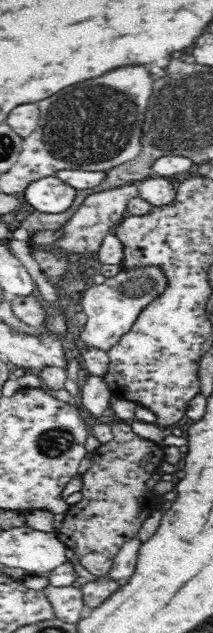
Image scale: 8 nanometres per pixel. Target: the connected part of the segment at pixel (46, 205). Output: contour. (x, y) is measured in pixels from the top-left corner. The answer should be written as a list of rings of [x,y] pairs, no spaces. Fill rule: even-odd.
[[[54,175],[40,177],[31,183],[24,192],[24,201],[35,208],[37,215],[53,216],[68,210],[76,195],[72,186]]]

